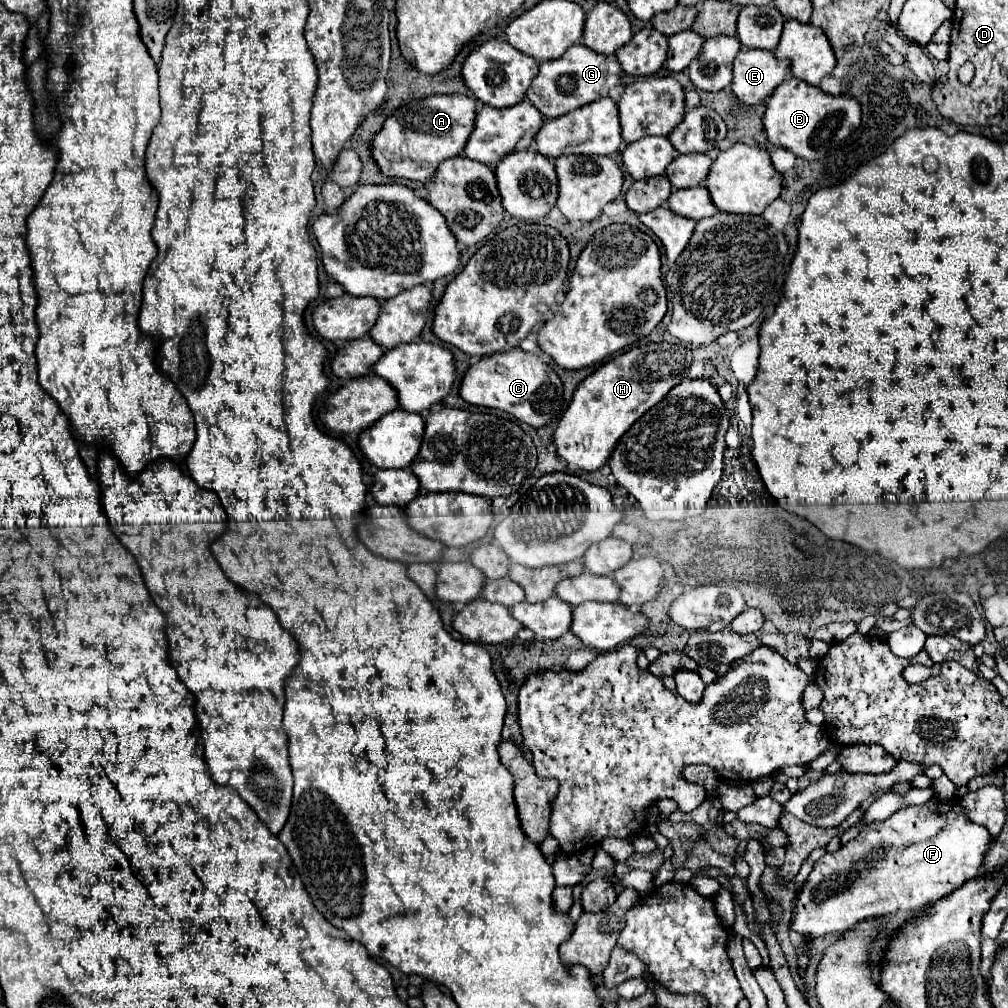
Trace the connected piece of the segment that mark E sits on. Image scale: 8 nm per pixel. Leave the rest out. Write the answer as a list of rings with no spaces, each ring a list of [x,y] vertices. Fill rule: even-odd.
[[[742,48],[734,60],[732,92],[744,104],[766,102],[790,72],[790,60],[778,60],[774,52]]]

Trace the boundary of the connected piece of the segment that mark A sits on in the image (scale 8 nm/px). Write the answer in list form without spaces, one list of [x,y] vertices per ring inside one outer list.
[[[450,94],[450,96],[428,96],[424,100],[414,100],[414,102],[400,106],[398,110],[394,110],[392,116],[384,122],[382,130],[374,138],[372,156],[386,176],[428,182],[428,180],[432,180],[432,172],[436,172],[436,168],[444,160],[448,160],[452,156],[460,156],[464,152],[464,144],[468,142],[468,136],[472,134],[474,124],[476,124],[476,98],[472,98],[472,96]]]

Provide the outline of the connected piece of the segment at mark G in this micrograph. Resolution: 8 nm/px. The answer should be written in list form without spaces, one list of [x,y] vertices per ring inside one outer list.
[[[576,44],[568,48],[568,52],[560,60],[548,60],[540,64],[538,76],[532,80],[532,86],[526,92],[526,98],[538,108],[538,112],[544,118],[560,118],[580,106],[586,106],[588,102],[600,100],[608,96],[608,90],[620,84],[622,66],[618,58],[596,54],[584,44]]]

